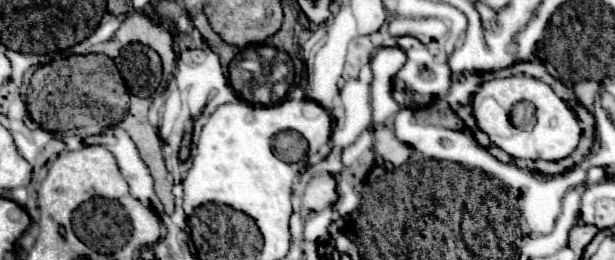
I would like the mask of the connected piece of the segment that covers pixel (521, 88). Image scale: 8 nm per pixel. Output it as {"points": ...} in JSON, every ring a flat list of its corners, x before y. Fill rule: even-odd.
{"points":[[510,76,510,78,502,78,502,80,490,80,484,82,478,90,478,94,474,96,474,118,478,128,488,134,488,138,502,148,504,152,508,152,512,158,530,158,530,160,562,160,566,156,570,156,582,136,580,124,576,114,564,104,562,98,556,96,556,92,534,78,528,76],[516,102,532,102,536,106,536,126,532,128,532,132,524,132,512,126,512,122,508,120,508,110,512,104]]}

